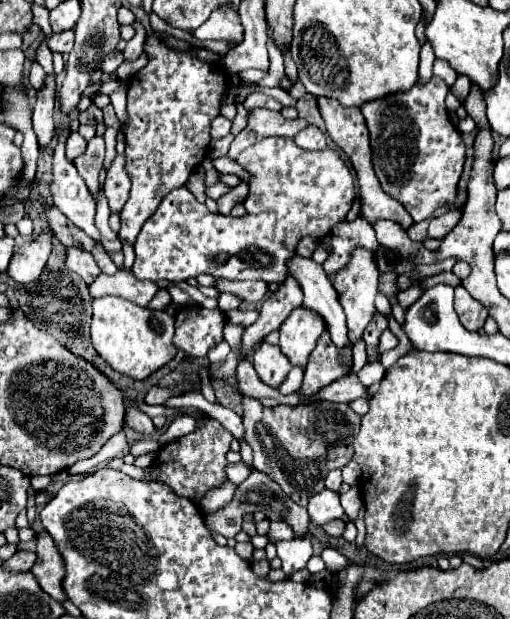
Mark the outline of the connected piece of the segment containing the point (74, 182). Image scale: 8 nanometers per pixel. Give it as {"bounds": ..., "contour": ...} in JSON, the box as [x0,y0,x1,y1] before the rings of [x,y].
{"bounds":[51,139,122,250],"contour":[[[65,139],[57,141],[57,147],[55,147],[55,153],[53,153],[53,185],[51,185],[51,193],[53,193],[53,199],[55,199],[55,207],[59,211],[63,211],[73,225],[77,225],[81,231],[85,231],[91,239],[102,243],[106,250],[122,250],[121,241],[101,237],[101,233],[99,233],[99,229],[95,225],[95,199],[89,193],[83,179],[79,177],[79,173],[75,171],[75,165],[71,161],[67,161],[67,157],[65,157]]]}

